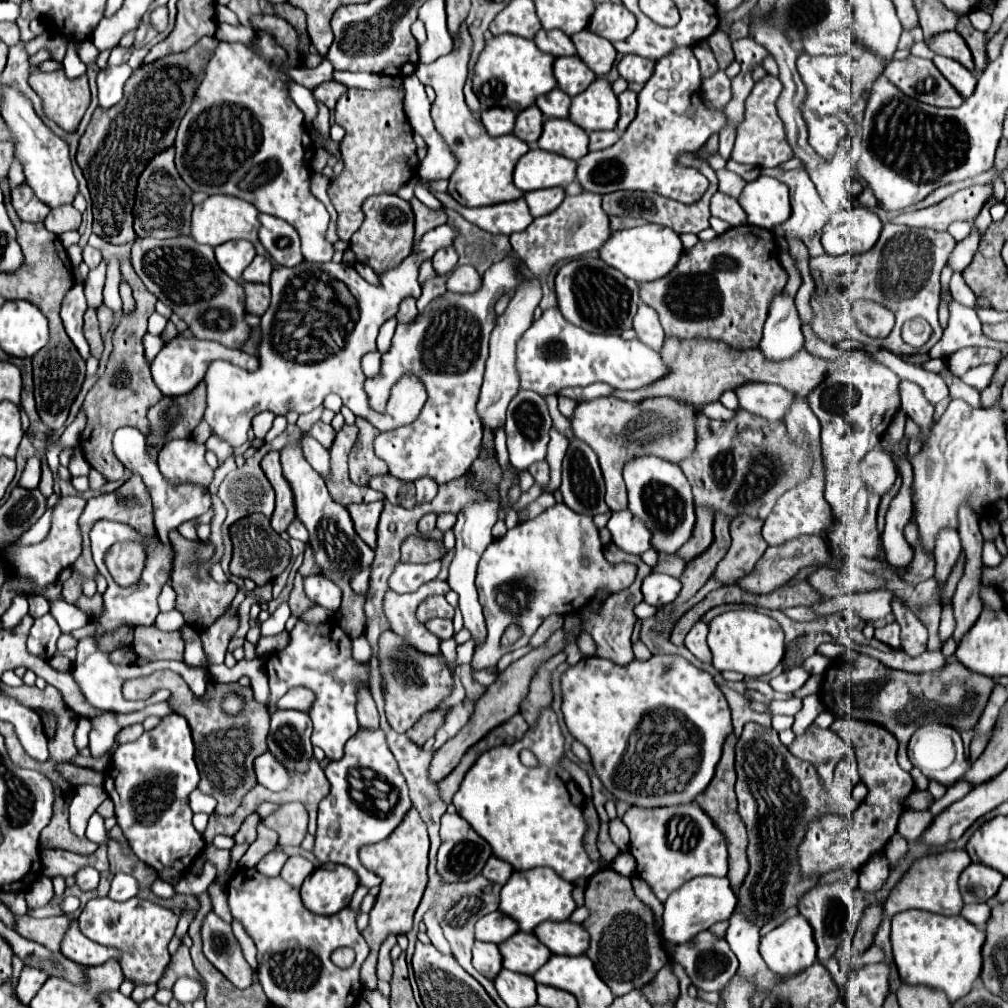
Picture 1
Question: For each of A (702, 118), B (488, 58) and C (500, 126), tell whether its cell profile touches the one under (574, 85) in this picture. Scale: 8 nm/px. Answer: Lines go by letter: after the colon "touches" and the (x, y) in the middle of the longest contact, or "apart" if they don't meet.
A: apart
B: touches (554, 73)
C: apart

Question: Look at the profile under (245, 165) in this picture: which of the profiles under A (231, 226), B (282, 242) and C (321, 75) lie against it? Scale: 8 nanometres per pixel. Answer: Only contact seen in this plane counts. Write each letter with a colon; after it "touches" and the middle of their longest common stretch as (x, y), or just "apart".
A: touches (238, 198)
B: touches (292, 226)
C: touches (285, 72)

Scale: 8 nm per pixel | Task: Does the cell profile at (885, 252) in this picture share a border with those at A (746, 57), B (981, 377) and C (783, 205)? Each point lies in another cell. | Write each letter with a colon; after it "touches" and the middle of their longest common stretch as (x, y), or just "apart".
A: apart
B: apart
C: apart

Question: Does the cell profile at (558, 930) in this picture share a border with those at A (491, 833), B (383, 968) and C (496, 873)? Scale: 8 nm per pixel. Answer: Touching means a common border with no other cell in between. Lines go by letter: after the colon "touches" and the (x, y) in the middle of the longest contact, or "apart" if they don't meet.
A: apart
B: apart
C: apart

